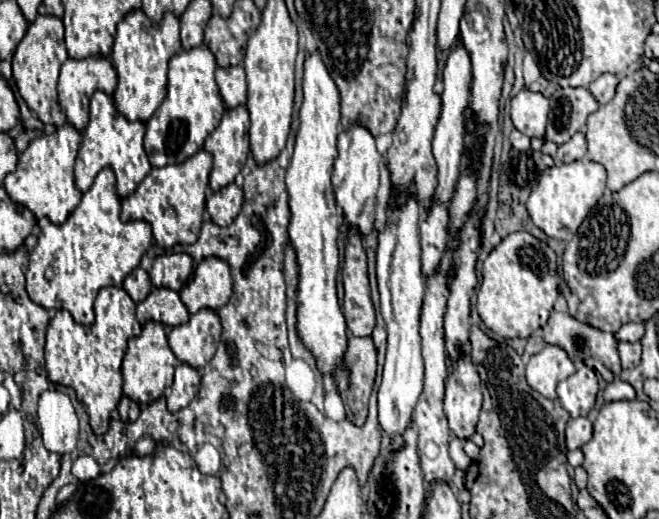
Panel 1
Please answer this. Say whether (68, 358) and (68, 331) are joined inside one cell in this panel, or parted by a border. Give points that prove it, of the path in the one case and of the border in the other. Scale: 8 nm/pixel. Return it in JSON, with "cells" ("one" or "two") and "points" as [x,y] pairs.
{"cells":"one","points":[[68,345]]}

